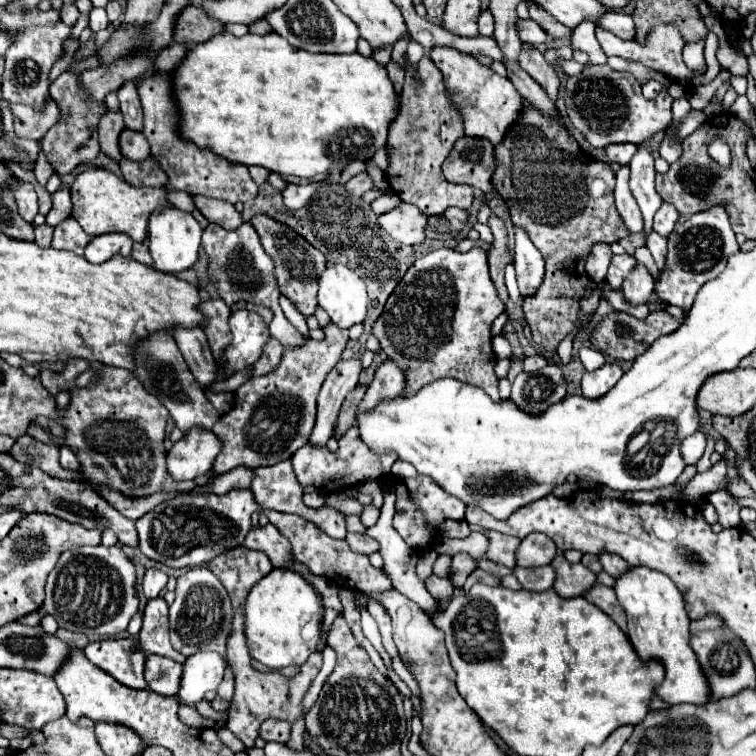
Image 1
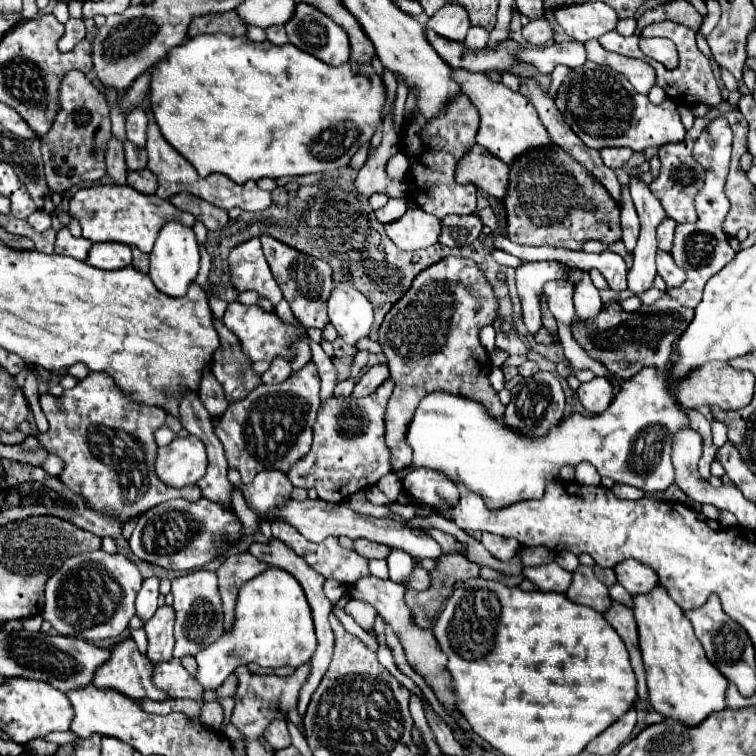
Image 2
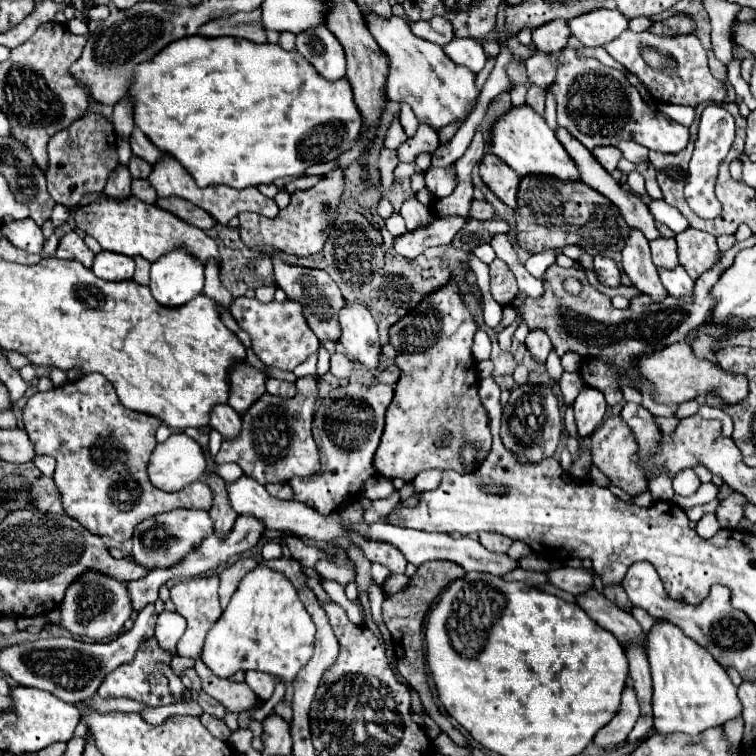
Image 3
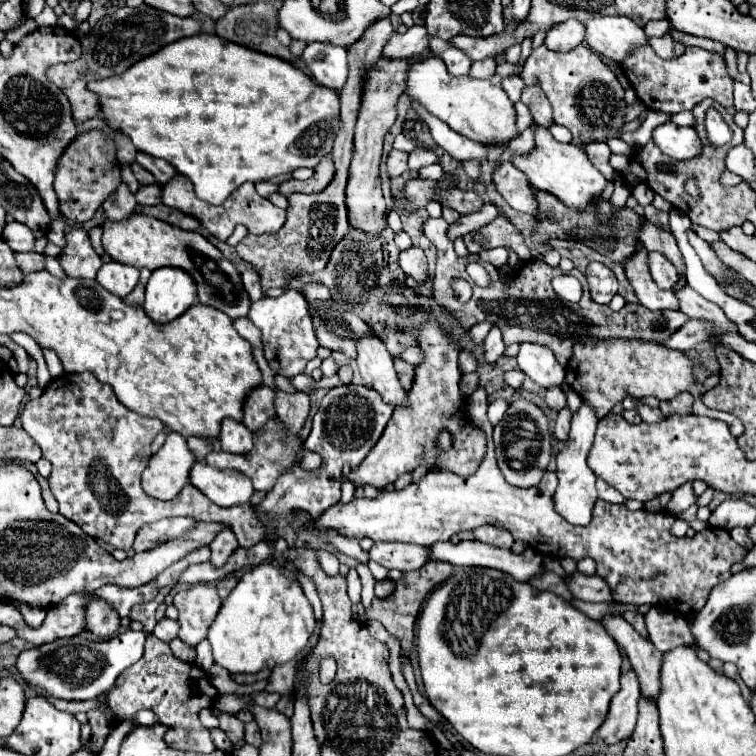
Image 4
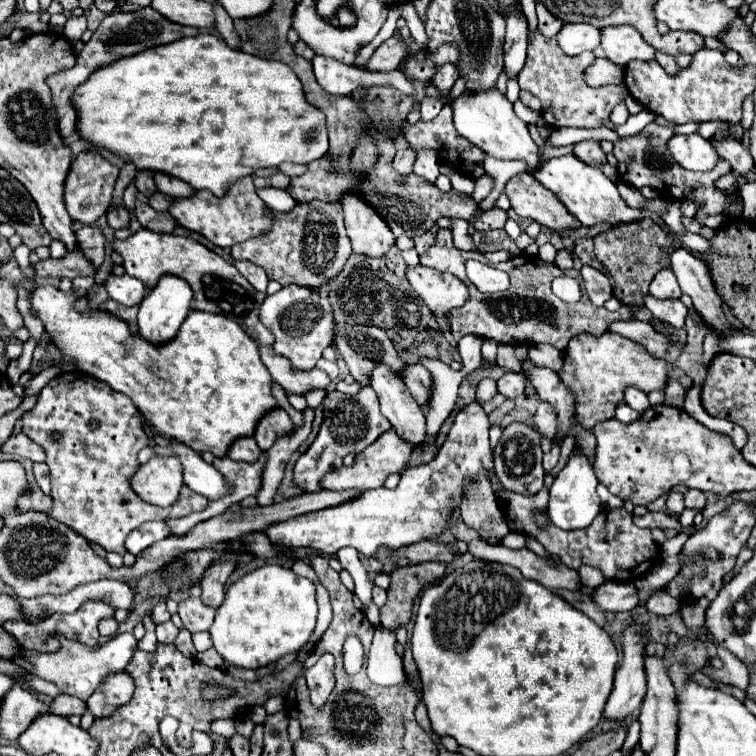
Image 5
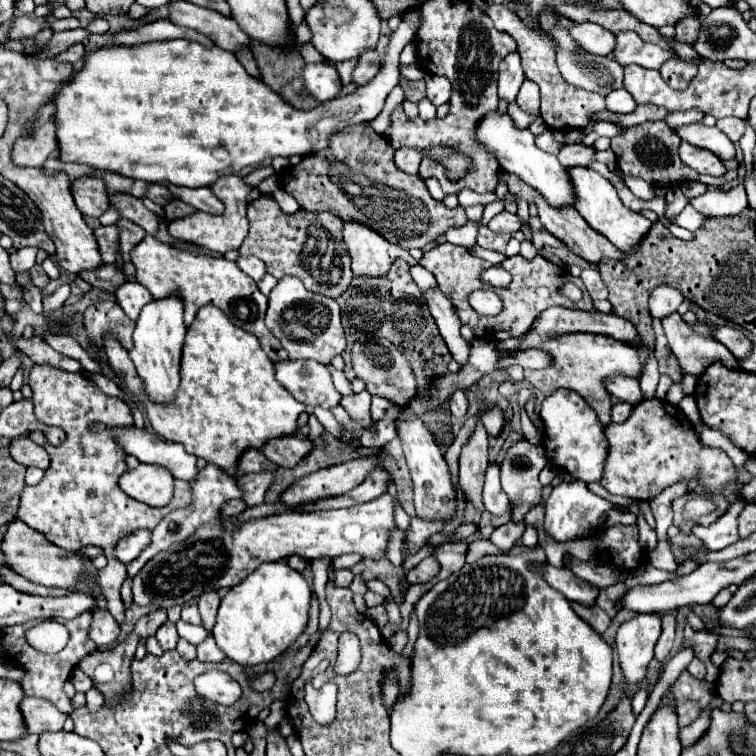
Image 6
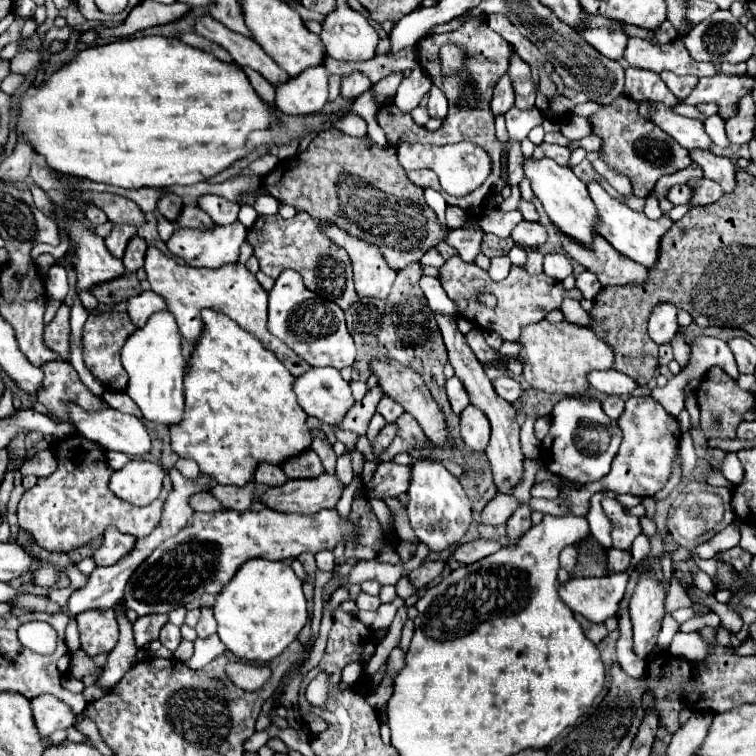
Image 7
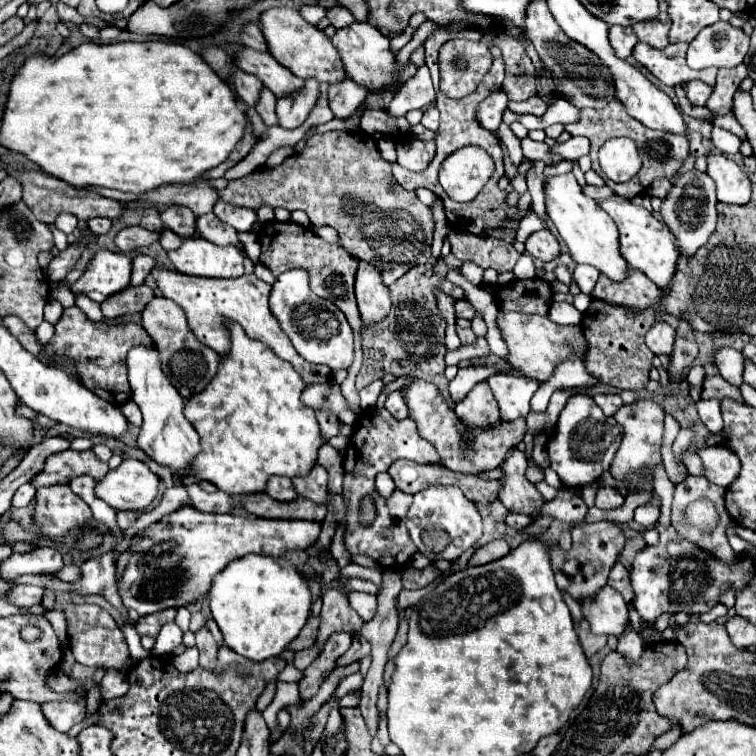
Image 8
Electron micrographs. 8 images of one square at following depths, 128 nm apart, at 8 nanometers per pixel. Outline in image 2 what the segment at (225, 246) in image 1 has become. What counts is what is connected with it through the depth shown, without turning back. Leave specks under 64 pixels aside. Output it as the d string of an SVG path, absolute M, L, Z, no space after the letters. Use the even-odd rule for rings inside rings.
M250 238L230 248L228 264L230 264L230 276L234 280L234 288L238 292L256 290L260 298L270 300L274 306L282 300L282 292L268 268L258 238ZM300 340L300 342L296 342L296 358L290 360L290 366L292 366L294 370L296 370L296 368L302 368L310 358L312 358L312 354L310 354L308 344L306 344L304 340Z

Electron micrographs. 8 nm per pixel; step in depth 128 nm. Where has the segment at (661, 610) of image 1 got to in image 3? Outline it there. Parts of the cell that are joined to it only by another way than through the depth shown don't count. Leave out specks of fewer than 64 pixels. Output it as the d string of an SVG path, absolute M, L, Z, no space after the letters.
M656 620L646 636L646 656L654 684L652 706L656 732L684 732L692 742L698 742L698 734L702 730L722 726L742 712L736 686L728 678L726 670L708 654L708 650L698 642L692 642L692 638L688 638L670 620Z

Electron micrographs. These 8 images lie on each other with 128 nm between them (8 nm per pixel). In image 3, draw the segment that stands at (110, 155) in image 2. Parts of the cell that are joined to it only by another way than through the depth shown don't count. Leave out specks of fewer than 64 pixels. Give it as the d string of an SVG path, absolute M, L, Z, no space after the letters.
M118 164L116 170L110 174L108 182L106 182L106 188L104 188L104 194L110 196L110 198L126 198L130 192L130 182L132 182L132 176L128 172L128 168L124 164Z

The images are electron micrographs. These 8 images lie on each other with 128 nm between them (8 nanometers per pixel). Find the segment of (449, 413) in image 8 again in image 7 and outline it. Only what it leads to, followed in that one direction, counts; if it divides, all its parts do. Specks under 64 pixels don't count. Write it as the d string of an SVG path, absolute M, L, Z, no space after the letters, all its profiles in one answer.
M372 360L372 362L370 362L370 368L372 368L372 374L378 378L378 386L382 388L384 396L396 398L396 402L398 402L408 414L412 414L412 416L418 420L418 424L422 426L424 434L426 434L434 444L438 444L438 446L450 446L450 444L452 444L452 440L448 438L448 432L446 432L444 414L440 412L438 404L432 400L430 390L426 388L426 384L422 382L422 378L420 378L418 372L414 372L412 368L402 366L402 364L396 362L396 360Z

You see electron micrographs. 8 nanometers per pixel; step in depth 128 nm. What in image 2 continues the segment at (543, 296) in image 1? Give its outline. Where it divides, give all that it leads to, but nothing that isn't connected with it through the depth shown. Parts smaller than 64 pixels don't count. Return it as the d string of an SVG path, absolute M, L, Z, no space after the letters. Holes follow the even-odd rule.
M564 148L528 150L510 164L510 184L502 200L508 216L508 238L530 246L582 250L588 240L612 244L620 240L620 210L616 200ZM544 326L534 334L534 340L536 340L538 344L546 344L546 346L550 346L550 344L558 344L558 342L560 342L560 338L554 336L554 334L550 334Z

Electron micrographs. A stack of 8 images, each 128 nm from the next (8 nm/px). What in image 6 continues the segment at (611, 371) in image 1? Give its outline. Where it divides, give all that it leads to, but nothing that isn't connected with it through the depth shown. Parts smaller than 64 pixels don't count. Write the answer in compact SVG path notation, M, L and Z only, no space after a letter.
M572 480L572 482L560 482L554 486L552 496L546 502L546 518L544 518L544 528L546 532L556 538L558 542L568 542L576 538L590 538L596 534L596 526L606 510L612 510L614 504L596 496L586 482Z

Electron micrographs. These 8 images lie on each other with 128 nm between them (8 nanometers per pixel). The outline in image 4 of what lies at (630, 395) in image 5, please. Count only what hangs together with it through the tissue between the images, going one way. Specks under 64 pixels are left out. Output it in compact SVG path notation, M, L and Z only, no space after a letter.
M638 404L638 414L642 416L642 420L644 422L648 422L648 424L656 424L656 422L660 422L660 420L664 420L664 416L662 416L662 412L660 412L660 408L650 408L650 406L644 406L644 404Z

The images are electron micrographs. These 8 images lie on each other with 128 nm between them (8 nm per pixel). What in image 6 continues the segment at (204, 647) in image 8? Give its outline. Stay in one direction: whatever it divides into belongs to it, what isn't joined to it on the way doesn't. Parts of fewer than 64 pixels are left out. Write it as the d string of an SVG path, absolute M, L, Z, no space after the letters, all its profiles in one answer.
M216 590L204 592L204 594L198 598L198 608L200 608L200 614L202 614L202 624L204 624L204 628L206 628L208 632L212 632L218 606L220 606L220 594L218 594Z

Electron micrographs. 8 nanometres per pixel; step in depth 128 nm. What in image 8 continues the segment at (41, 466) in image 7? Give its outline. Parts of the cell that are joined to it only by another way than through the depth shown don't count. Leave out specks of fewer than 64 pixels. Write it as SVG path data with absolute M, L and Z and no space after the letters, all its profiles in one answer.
M64 450L60 454L48 456L48 462L44 462L44 470L40 470L36 478L32 478L32 486L42 488L52 484L66 484L80 474L88 474L94 480L102 480L108 474L108 466L100 462L92 450Z

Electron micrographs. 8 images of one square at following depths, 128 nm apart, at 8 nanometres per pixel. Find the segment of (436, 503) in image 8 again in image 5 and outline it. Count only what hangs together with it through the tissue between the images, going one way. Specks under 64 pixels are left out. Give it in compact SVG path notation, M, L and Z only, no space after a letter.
M376 364L376 370L372 370L370 386L378 394L382 414L390 420L396 432L408 442L420 446L426 434L424 410L408 392L402 376L392 374L392 370L388 370L384 364Z

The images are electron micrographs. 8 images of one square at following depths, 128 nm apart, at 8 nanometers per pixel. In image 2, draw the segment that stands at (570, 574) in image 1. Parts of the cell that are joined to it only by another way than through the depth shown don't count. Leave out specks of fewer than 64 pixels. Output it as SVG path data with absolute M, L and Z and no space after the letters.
M582 564L572 572L572 584L566 590L566 596L572 602L590 606L598 612L606 612L606 608L610 606L608 588L594 576L590 566L582 566Z

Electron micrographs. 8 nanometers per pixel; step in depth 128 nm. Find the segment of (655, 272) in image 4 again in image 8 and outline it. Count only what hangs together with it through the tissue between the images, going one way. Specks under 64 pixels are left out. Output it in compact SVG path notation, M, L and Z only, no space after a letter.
M654 322L654 326L646 334L646 346L654 354L670 354L676 330L666 322Z

